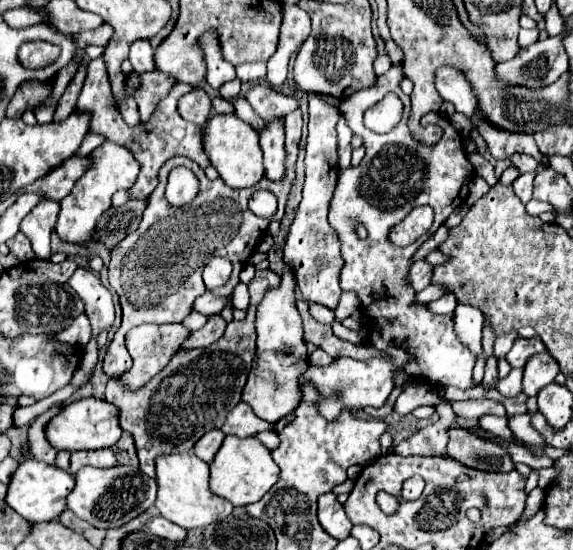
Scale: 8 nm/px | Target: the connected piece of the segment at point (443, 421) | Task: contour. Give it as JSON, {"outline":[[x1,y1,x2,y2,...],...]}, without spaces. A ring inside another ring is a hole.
{"outline":[[448,402,434,404,436,414,440,420,432,426,426,426,418,430,408,440,400,442,394,452,402,456,442,456,446,454,446,442,448,442,448,428,454,424,456,414,452,412,452,406]]}

